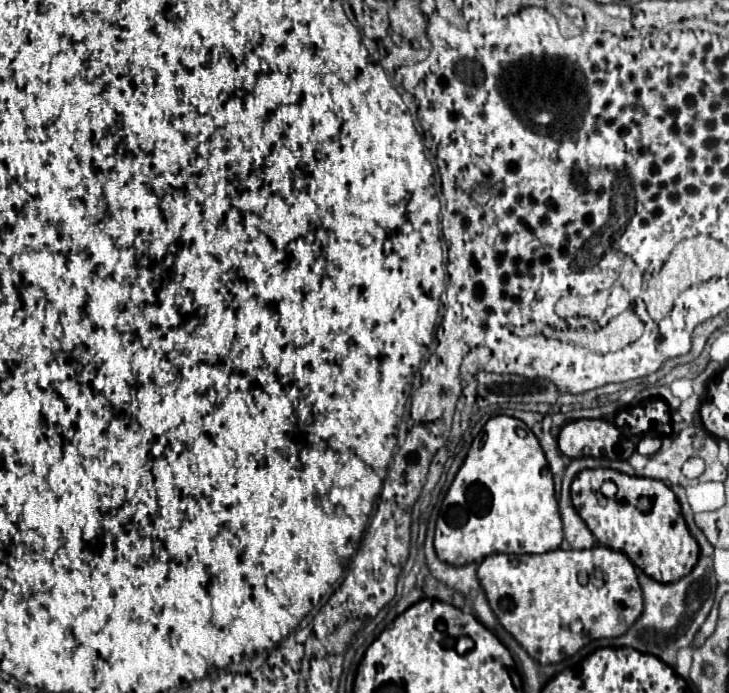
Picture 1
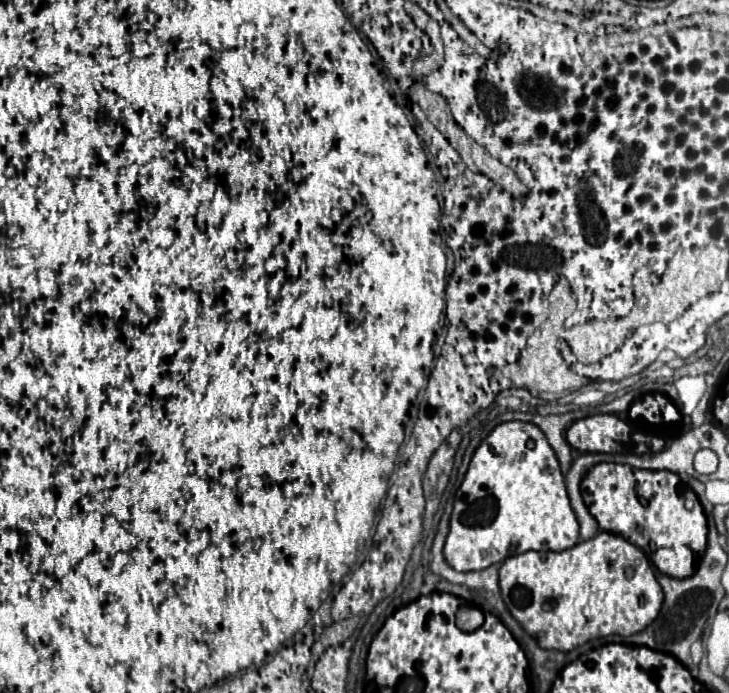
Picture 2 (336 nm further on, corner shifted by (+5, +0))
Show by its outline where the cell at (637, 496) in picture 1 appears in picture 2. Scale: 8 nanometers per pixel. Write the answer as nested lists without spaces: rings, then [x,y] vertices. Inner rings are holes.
[[[600,462],[596,464],[582,480],[582,498],[588,506],[590,514],[598,520],[600,528],[606,532],[614,532],[628,542],[640,546],[644,554],[652,560],[652,564],[666,576],[672,578],[688,578],[696,572],[708,540],[708,522],[702,510],[702,504],[694,490],[680,480],[674,472],[646,472],[638,468],[630,468],[628,464],[612,464]],[[686,502],[692,502],[692,508],[686,508]]]

